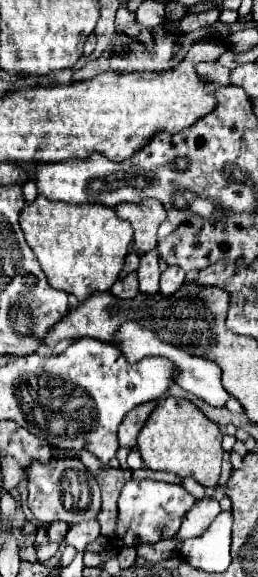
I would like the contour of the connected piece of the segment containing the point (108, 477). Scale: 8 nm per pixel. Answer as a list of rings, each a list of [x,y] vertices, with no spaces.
[[[82,450],[80,460],[94,474],[94,478],[98,480],[98,486],[102,490],[102,510],[98,514],[98,522],[102,526],[102,536],[106,540],[110,540],[110,534],[114,534],[116,500],[118,500],[118,494],[120,494],[122,486],[128,480],[150,478],[150,480],[162,480],[162,482],[170,482],[170,484],[182,484],[182,478],[178,478],[176,474],[170,474],[170,472],[156,472],[156,470],[148,470],[148,468],[140,468],[140,470],[110,468],[108,464],[94,458],[94,454],[90,454],[88,450]]]

